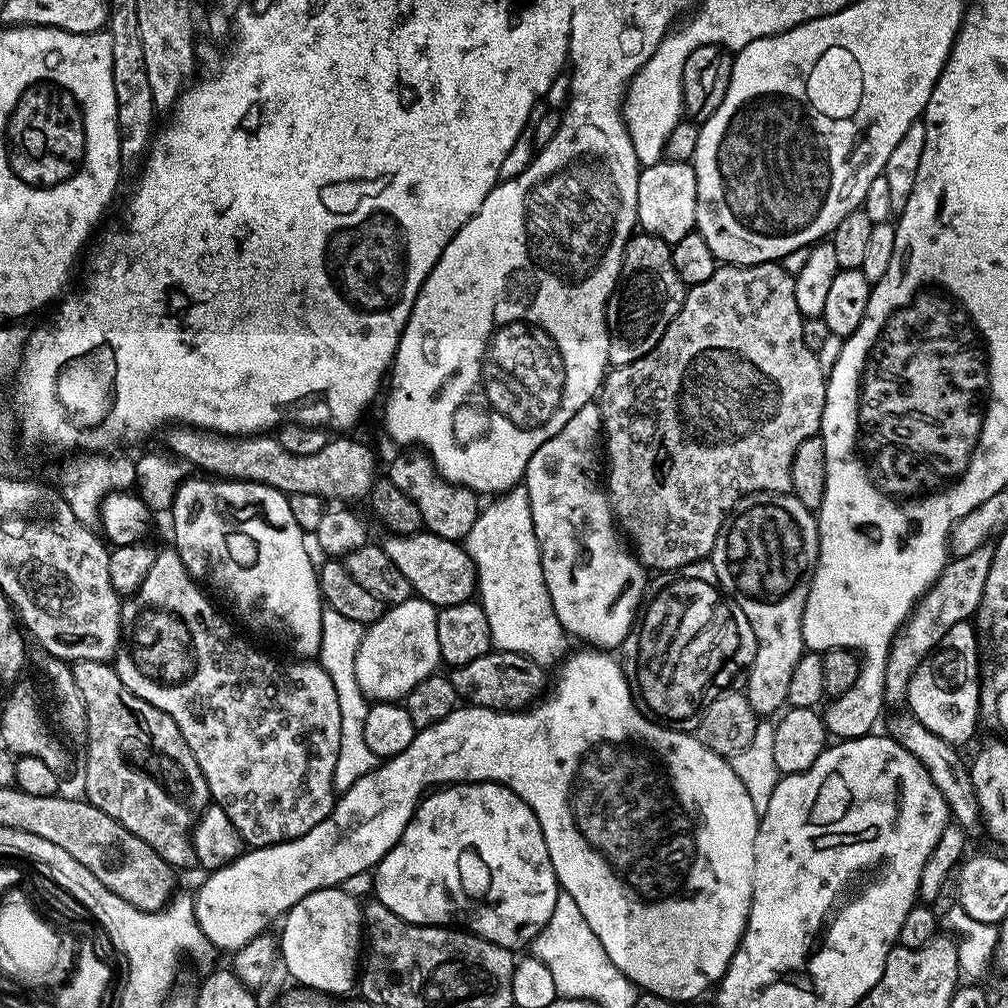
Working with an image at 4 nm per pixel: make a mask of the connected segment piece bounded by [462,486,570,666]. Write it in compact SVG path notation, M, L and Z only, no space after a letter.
M523 486L499 493L483 505L468 535L462 543L467 548L476 567L478 603L490 622L490 638L493 649L501 652L517 652L545 666L555 665L565 655L564 647L570 643L562 622L554 614L550 594L546 590L546 578L542 578L542 558L538 538L534 534L534 518L530 514L530 494Z

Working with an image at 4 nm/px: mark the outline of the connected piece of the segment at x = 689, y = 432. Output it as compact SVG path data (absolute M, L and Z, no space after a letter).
M780 262L718 266L714 274L706 278L706 282L698 282L685 291L678 314L674 314L670 326L666 326L662 338L658 338L650 354L629 364L615 365L605 375L604 382L600 385L598 403L600 417L604 423L602 436L606 441L608 505L612 507L612 515L616 517L621 533L630 541L636 557L645 569L656 568L657 573L672 572L696 560L711 557L718 530L724 525L724 519L728 517L728 511L734 503L732 492L791 493L791 463L794 462L795 451L802 442L819 433L828 385L826 371L819 365L817 353L812 352L810 346L806 346L806 342L802 342L805 317L798 310L798 298L794 298L795 281L795 275L787 272Z

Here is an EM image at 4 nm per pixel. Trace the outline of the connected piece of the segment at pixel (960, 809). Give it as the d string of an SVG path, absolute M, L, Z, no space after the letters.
M911 714L903 715L894 717L888 724L887 731L892 739L899 742L906 750L910 750L910 754L914 754L922 762L922 766L926 766L930 778L946 798L951 819L963 828L965 833L972 834L976 831L979 833L982 828L980 807L978 798L974 794L972 773L966 760L956 753L959 751L953 745L942 742L938 734L932 734L930 730L926 730L926 726L922 726L922 722L918 722Z

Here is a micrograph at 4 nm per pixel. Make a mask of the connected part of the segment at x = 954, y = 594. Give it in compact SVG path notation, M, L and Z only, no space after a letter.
M985 546L974 550L969 556L958 556L949 559L942 574L933 582L915 608L908 615L904 627L896 633L890 646L890 654L886 662L882 700L885 705L905 703L910 686L910 678L914 678L914 670L918 670L927 656L946 638L946 630L963 620L971 621L982 602L982 594L986 586L986 574L990 574L992 548Z

